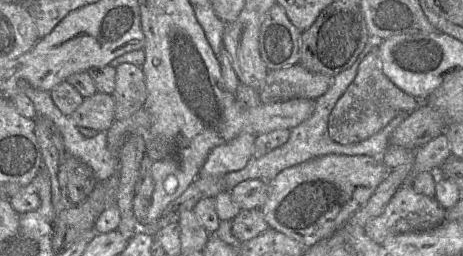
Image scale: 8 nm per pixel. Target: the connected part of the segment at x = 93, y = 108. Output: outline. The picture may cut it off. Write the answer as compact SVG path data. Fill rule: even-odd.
M96 92L83 102L70 116L78 127L104 132L114 122L115 101L112 94Z

